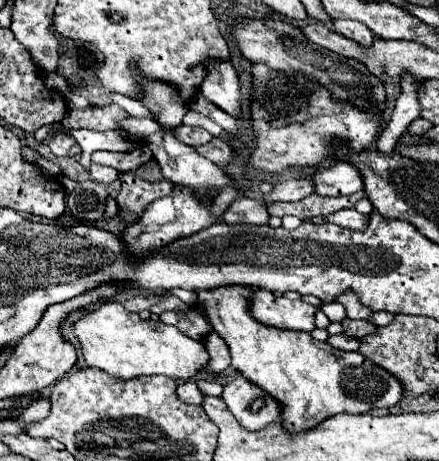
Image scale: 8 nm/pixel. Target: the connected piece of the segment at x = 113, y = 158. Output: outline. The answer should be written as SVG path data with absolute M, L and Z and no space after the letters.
M139 147L127 153L111 153L111 151L95 151L91 155L91 161L97 165L107 165L113 167L121 173L125 171L135 171L141 165L145 165L151 159L151 149L149 147Z

